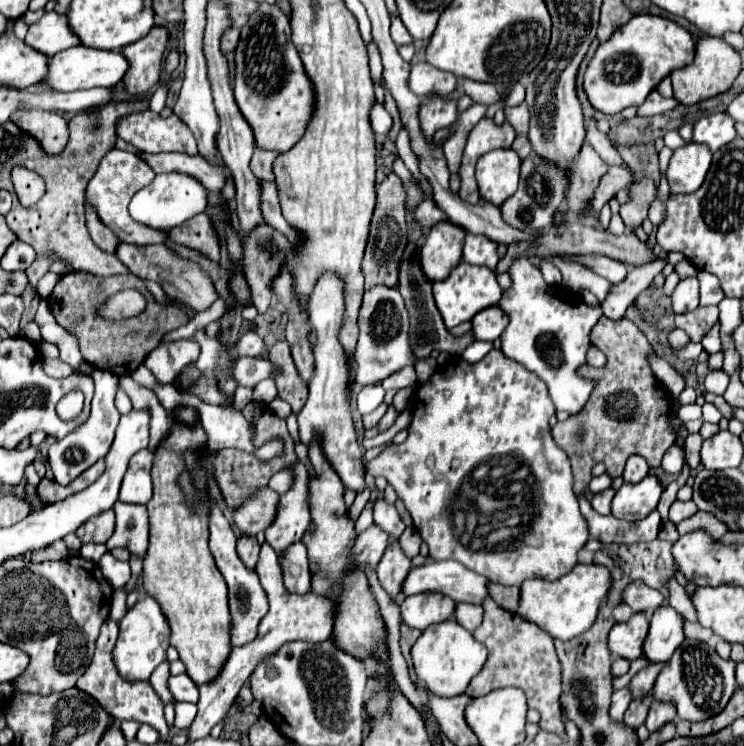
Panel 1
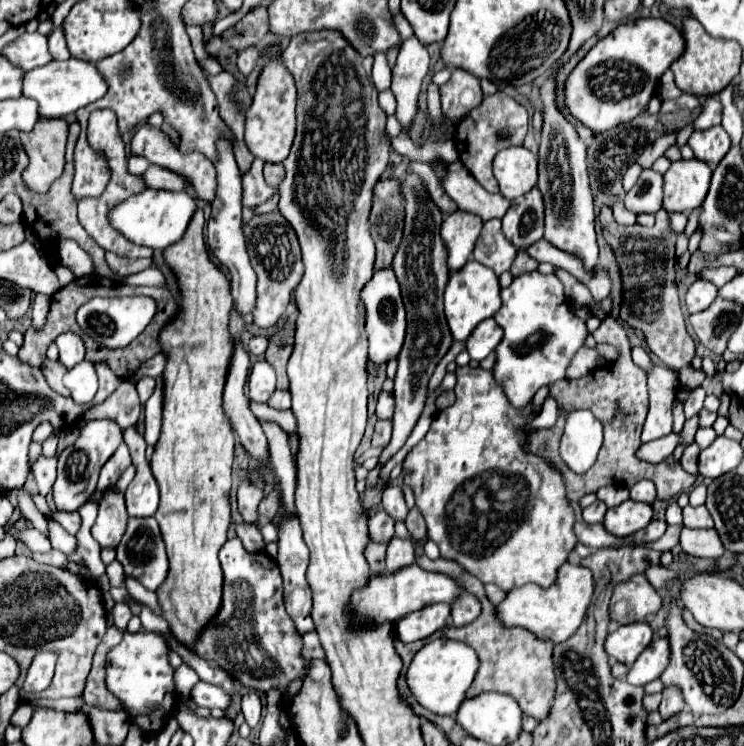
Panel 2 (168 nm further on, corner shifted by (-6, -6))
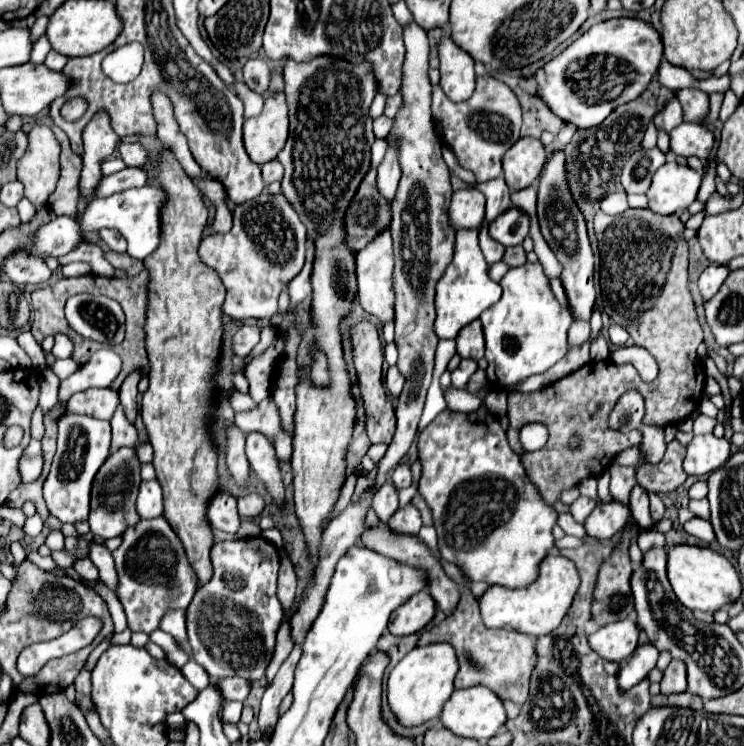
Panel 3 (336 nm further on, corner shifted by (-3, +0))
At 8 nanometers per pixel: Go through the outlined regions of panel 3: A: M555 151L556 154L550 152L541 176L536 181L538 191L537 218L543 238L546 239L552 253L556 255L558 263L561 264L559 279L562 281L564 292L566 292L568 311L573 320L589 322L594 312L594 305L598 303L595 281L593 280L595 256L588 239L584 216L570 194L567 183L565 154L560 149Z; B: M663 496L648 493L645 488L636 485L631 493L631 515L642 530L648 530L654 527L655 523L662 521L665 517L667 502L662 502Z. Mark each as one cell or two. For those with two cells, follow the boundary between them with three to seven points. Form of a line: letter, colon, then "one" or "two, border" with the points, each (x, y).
A: one
B: two, border (649, 493), (648, 507), (654, 523)

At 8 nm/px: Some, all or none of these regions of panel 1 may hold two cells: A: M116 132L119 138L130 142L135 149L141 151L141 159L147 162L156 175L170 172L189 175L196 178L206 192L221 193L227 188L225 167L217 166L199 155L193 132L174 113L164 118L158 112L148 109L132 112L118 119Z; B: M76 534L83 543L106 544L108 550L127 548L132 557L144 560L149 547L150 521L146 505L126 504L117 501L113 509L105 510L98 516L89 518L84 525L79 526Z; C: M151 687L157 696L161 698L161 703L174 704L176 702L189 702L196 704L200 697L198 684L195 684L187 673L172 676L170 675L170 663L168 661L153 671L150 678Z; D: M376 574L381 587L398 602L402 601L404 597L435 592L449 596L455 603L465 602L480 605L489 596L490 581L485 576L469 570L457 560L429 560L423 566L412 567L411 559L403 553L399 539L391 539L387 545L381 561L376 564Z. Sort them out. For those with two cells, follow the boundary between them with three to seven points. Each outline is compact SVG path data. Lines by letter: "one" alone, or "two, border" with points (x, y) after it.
A: two, border (141, 153), (177, 151), (197, 154)
B: two, border (113, 509), (115, 524), (106, 543)
C: two, border (170, 675), (167, 681), (168, 689), (176, 701)
D: two, border (411, 566), (400, 585), (400, 596), (402, 598)

